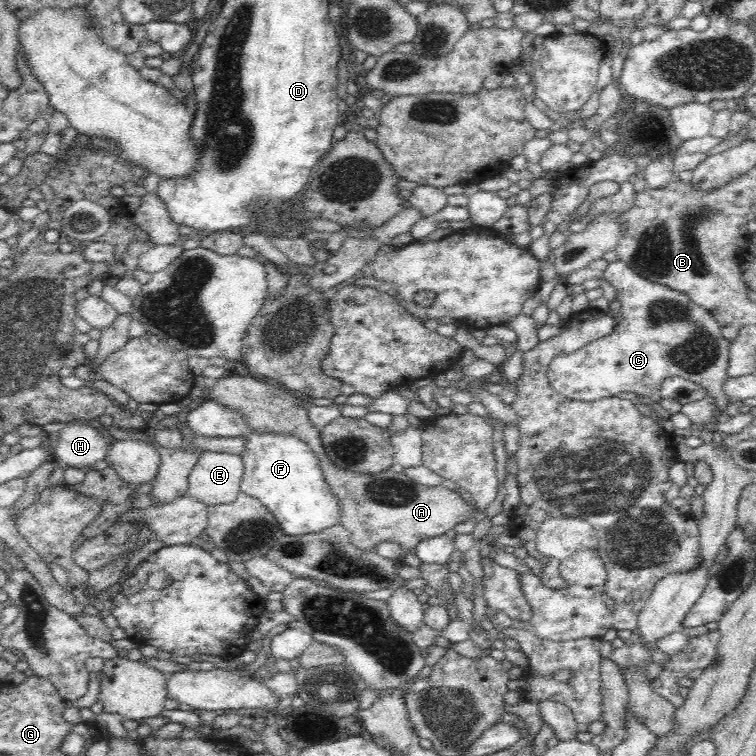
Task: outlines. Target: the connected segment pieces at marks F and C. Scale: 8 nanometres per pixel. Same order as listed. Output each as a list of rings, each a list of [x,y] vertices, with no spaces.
[[[246,434],[248,452],[244,454],[241,493],[256,498],[273,515],[283,535],[299,537],[322,534],[339,523],[340,506],[328,489],[314,452],[288,434]]]
[[[617,261],[608,265],[604,278],[616,288],[616,298],[621,304],[621,320],[616,328],[607,336],[590,344],[585,344],[575,353],[568,355],[558,355],[553,358],[552,364],[547,370],[547,377],[562,396],[584,402],[594,402],[600,399],[619,398],[626,395],[628,397],[650,398],[659,401],[661,399],[661,386],[668,377],[680,377],[684,380],[692,381],[696,385],[704,388],[706,397],[712,399],[714,403],[714,416],[710,422],[700,423],[699,430],[709,432],[716,441],[723,441],[716,426],[726,422],[731,416],[727,413],[729,399],[724,394],[723,384],[729,377],[728,367],[730,360],[730,345],[721,332],[723,327],[702,305],[696,304],[688,294],[664,286],[658,282],[652,282],[647,278],[642,278],[636,274],[632,267]]]

